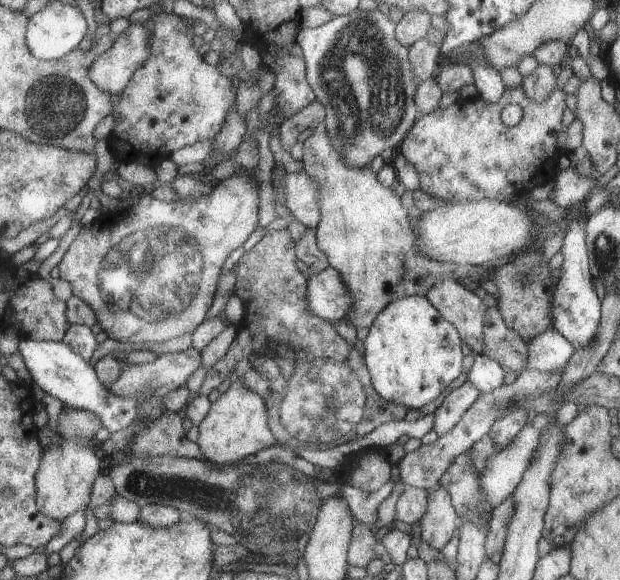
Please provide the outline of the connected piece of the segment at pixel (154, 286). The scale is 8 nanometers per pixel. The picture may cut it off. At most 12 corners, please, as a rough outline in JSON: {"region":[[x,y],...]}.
{"region":[[251,172],[142,194],[58,264],[108,338],[179,339],[258,227]]}

